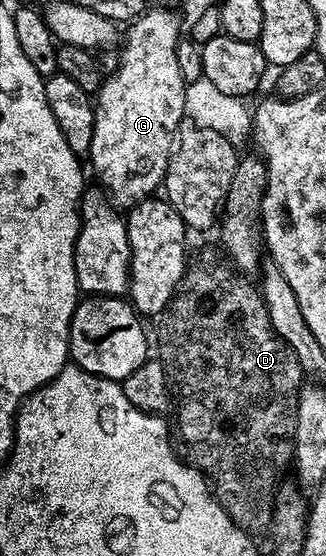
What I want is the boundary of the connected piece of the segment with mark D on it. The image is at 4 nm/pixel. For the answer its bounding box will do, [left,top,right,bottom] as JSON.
[156,251,304,533]

